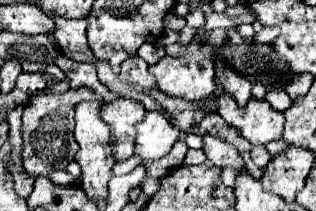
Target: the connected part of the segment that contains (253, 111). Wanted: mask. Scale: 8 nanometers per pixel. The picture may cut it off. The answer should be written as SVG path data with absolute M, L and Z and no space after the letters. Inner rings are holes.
M221 94L217 98L217 112L229 126L239 132L241 138L249 140L253 146L265 146L281 138L285 118L265 100L251 98L245 108L237 108L231 96Z

